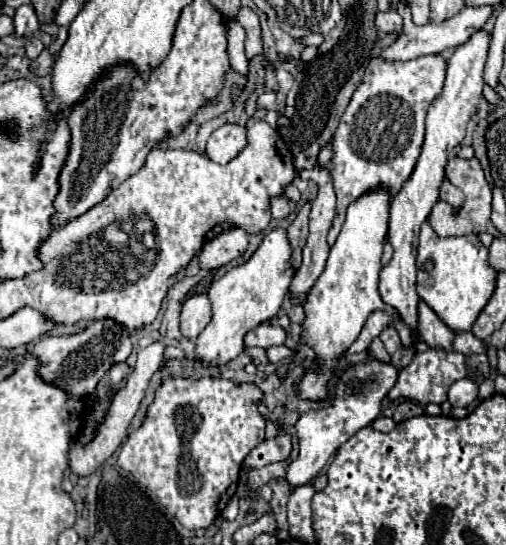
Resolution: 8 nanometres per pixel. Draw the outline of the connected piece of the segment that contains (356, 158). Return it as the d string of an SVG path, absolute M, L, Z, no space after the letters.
M440 53L394 63L388 63L380 56L370 61L362 83L352 95L334 133L334 159L330 163L330 173L334 177L338 201L336 217L328 231L328 245L334 245L350 203L378 189L386 189L390 197L396 197L410 179L424 143L426 111L440 93L444 75L446 59Z

